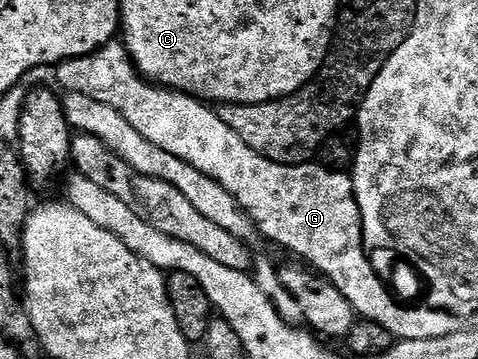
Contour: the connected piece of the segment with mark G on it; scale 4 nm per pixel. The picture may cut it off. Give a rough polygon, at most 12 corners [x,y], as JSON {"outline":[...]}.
{"outline":[[124,43],[62,60],[65,92],[119,110],[219,182],[394,341],[462,317],[401,312],[369,261],[352,177],[271,163]]}

